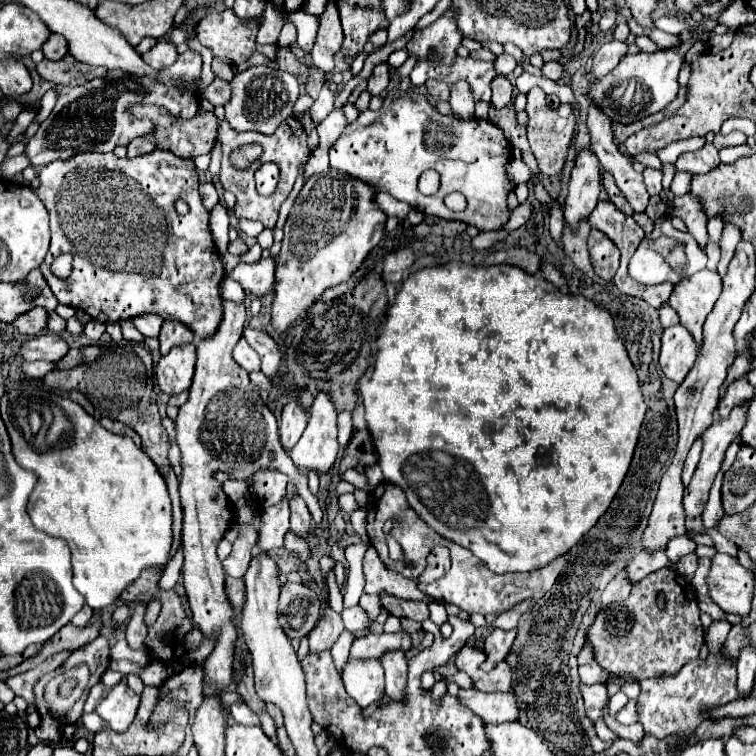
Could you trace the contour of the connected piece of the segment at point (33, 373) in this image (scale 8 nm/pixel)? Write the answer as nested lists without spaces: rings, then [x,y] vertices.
[[[36,361],[36,363],[24,363],[20,365],[20,371],[32,379],[42,379],[46,373],[50,373],[54,369],[52,363],[44,363],[44,361]]]

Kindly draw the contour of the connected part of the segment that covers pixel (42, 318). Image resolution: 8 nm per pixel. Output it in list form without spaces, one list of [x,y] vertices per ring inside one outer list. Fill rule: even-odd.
[[[30,309],[28,313],[16,317],[16,321],[12,321],[12,327],[24,335],[38,335],[42,329],[46,329],[46,309]]]

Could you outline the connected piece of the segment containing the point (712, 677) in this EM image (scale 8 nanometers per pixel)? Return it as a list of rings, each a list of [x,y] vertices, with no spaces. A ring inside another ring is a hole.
[[[722,651],[720,655],[708,655],[706,661],[696,659],[686,663],[674,677],[644,679],[640,681],[640,687],[642,691],[638,695],[638,721],[642,723],[646,733],[660,739],[668,735],[690,737],[692,731],[704,721],[700,707],[716,707],[738,699],[736,665],[732,661],[724,661]]]

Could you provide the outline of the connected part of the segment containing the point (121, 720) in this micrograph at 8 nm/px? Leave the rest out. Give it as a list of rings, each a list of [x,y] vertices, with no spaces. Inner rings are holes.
[[[118,683],[100,701],[96,713],[106,721],[106,725],[112,731],[122,733],[134,721],[138,707],[140,707],[140,697],[126,683]]]

